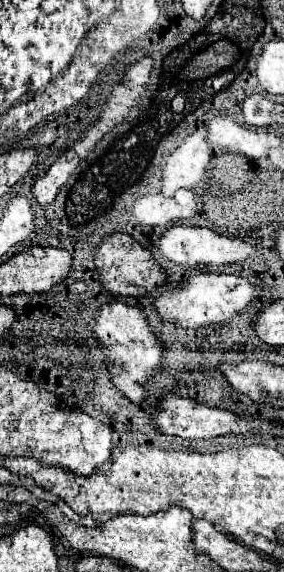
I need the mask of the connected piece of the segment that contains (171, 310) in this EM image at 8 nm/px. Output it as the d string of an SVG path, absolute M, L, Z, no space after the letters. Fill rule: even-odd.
M199 273L191 277L179 289L169 289L157 293L155 309L167 321L177 323L179 327L201 327L207 323L229 323L235 315L243 313L257 299L255 287L239 275L217 275L217 273Z

